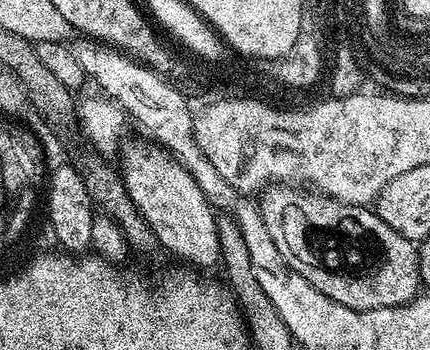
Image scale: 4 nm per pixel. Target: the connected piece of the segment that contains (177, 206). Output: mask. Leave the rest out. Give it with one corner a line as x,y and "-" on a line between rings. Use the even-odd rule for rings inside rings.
145,139
128,140
120,148
121,182
126,188
128,198
144,218
144,222
150,224
150,229
156,234
159,245
163,249
167,248
172,255
187,260
190,263
187,265
195,269
206,270
202,268
214,267
217,269
222,258
218,224
213,209
204,198
200,186
196,186
192,174
188,174
181,160
171,156
157,143
147,142

